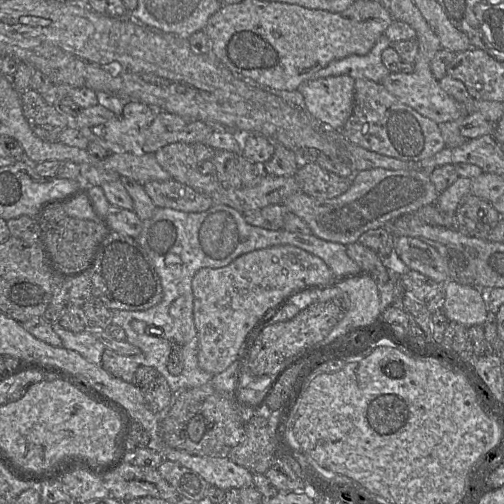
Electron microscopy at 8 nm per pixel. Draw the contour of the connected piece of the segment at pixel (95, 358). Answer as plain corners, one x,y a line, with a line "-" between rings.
58,322
52,325
64,348
78,352
91,363
102,365
102,354
106,347
92,333
86,330
74,333
63,328

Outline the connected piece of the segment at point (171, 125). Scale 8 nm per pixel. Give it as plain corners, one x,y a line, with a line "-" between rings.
158,111
153,122
144,129
143,151
155,154
162,147
178,142
189,121
176,114

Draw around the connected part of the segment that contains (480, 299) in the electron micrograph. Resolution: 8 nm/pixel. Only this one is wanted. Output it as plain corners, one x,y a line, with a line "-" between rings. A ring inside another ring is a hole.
450,280
444,286
444,314
465,327
483,325
487,318
486,291

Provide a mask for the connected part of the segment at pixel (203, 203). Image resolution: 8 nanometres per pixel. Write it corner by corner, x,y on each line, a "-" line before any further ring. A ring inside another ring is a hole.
174,179
150,181
143,187
157,207
172,208
183,212
203,212
214,204
211,197
198,193

